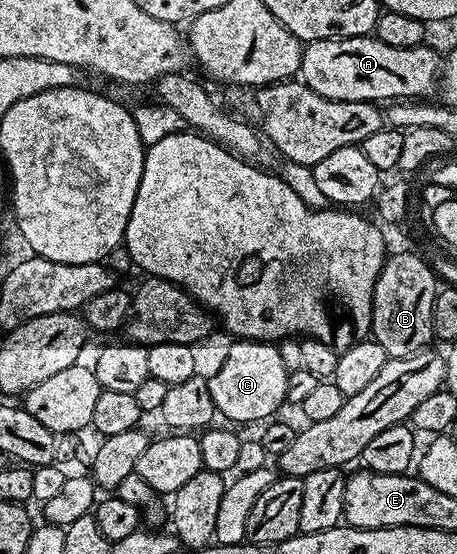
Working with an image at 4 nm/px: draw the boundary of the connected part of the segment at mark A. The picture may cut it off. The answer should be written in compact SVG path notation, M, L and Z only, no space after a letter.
M362 35L347 39L326 39L306 44L299 66L300 80L327 100L365 101L375 103L379 99L386 101L411 101L416 97L427 97L430 91L436 90L441 79L441 55L430 45L413 49L393 49L393 45L385 45L385 41Z

